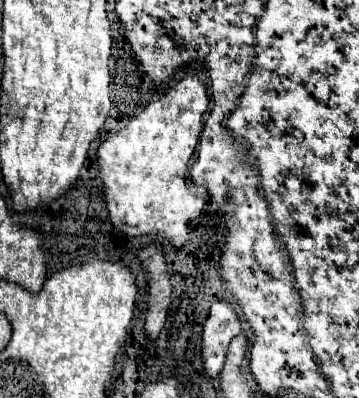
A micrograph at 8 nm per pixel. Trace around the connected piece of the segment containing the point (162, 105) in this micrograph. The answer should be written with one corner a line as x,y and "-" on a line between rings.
195,71
185,73
183,79
151,101
141,115
131,117
119,133
101,143
97,157
109,219
117,229
133,237
159,233
167,237
173,247
187,243
189,223
199,217
207,203
207,191
201,191
189,177
189,159
199,141
207,107
209,97
205,83

